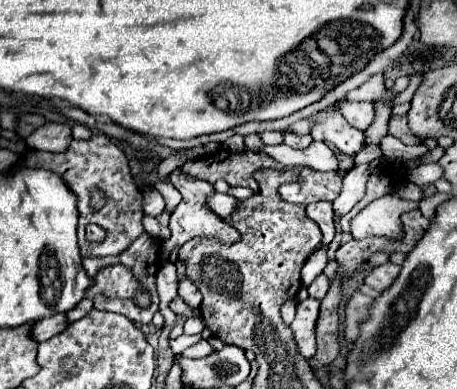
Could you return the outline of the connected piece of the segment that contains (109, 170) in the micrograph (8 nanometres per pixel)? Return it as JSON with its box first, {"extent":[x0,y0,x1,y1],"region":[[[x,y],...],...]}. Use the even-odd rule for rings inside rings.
{"extent":[16,133,144,255],"region":[[[94,133],[88,141],[72,141],[68,151],[64,153],[46,153],[46,151],[32,151],[28,149],[16,169],[20,167],[40,167],[48,169],[52,173],[58,173],[62,181],[68,185],[68,189],[78,199],[78,241],[80,247],[88,251],[88,255],[116,255],[122,253],[124,247],[128,247],[140,233],[144,233],[142,227],[142,191],[136,185],[130,165],[122,149],[104,133]],[[90,187],[100,187],[108,195],[108,203],[100,211],[90,209]],[[88,223],[96,223],[106,231],[106,239],[100,243],[90,243],[84,235],[84,229]]]}

